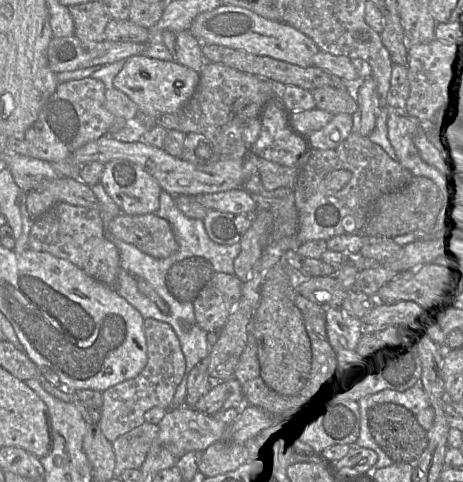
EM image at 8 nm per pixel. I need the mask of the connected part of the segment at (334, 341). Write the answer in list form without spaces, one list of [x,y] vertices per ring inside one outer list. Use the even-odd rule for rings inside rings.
[[[334,307],[325,308],[324,315],[328,340],[334,352],[356,350],[363,333],[360,320]]]

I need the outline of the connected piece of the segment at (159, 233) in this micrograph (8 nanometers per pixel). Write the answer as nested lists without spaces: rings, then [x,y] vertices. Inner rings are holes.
[[[120,213],[110,221],[107,231],[157,259],[168,258],[179,249],[171,224],[154,213]]]

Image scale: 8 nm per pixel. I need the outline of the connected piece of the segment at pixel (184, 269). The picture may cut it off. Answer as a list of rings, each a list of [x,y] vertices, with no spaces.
[[[189,257],[175,263],[166,276],[166,286],[180,302],[193,302],[215,273],[211,263],[201,257]]]

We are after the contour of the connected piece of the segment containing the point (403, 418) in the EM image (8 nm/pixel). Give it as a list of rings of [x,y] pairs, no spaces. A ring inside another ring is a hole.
[[[380,403],[371,408],[368,411],[368,427],[378,446],[396,463],[417,465],[428,446],[427,431],[411,411],[399,404]]]

